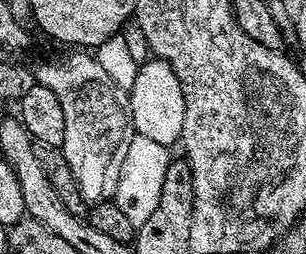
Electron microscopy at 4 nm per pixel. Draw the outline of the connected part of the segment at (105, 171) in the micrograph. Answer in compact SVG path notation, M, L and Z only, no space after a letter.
M72 52L70 54L72 55L70 55L69 58L60 58L57 62L42 63L37 70L34 70L34 78L39 85L45 86L50 92L54 92L58 104L62 104L62 117L66 120L66 136L64 137L62 153L66 160L66 164L70 164L70 172L74 172L74 180L78 184L78 192L83 196L85 202L89 204L107 202L115 199L116 189L118 188L118 176L122 176L122 160L126 160L126 152L130 148L130 144L134 137L129 91L118 88L118 84L114 84L114 80L110 80L110 76L106 76L105 70L102 69L102 64L98 64L91 53Z

